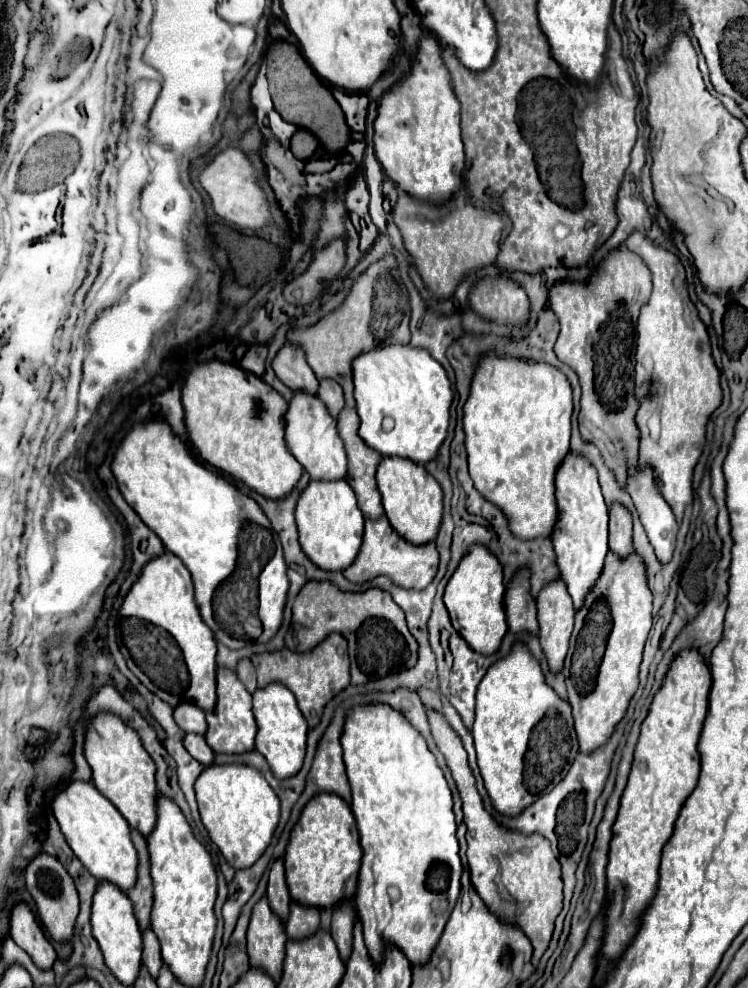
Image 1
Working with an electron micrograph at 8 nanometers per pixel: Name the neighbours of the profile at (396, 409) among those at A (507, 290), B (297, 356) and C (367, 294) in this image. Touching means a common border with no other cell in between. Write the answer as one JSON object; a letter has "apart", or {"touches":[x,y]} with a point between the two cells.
{"A":"apart","B":"apart","C":{"touches":[352,375]}}

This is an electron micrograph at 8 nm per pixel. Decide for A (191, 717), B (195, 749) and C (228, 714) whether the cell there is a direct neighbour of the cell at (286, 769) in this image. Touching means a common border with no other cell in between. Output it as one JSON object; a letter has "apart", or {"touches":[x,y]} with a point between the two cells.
{"A":"apart","B":"apart","C":{"touches":[255,721]}}

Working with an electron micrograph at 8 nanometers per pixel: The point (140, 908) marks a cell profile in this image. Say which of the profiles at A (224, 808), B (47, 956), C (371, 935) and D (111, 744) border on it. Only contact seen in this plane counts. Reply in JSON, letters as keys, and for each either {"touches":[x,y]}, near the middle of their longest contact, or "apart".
{"A":"apart","B":"apart","C":"apart","D":{"touches":[139,832]}}

